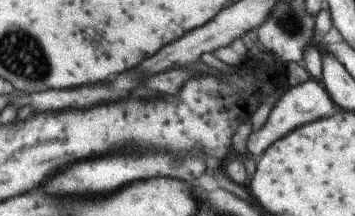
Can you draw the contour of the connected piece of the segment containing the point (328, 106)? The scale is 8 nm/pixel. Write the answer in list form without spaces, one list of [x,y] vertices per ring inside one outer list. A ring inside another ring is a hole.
[[[309,77],[305,82],[294,87],[287,87],[287,90],[274,102],[270,108],[265,123],[261,126],[261,130],[253,132],[247,138],[246,148],[248,154],[261,154],[267,146],[273,144],[275,140],[279,140],[281,136],[285,136],[287,132],[320,118],[327,118],[337,111],[336,104],[330,99],[327,91],[323,88],[322,83]]]

